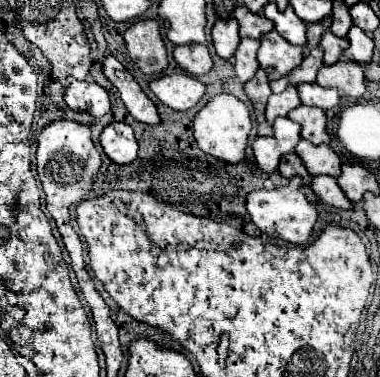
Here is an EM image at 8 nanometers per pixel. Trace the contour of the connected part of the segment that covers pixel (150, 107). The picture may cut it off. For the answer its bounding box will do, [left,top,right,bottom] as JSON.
[103,56,161,126]

